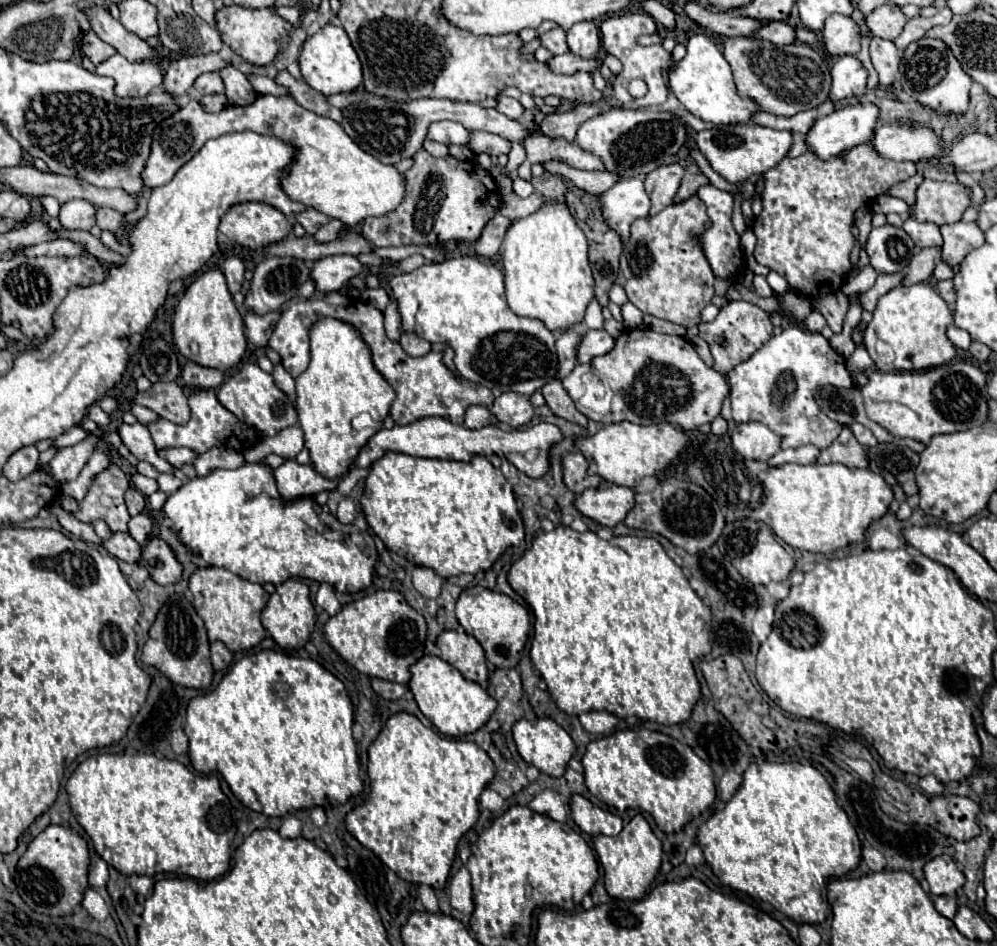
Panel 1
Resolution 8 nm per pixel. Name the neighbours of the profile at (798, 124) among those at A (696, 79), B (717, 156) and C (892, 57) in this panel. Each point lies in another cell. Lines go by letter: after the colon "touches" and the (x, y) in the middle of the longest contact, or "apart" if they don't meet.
A: touches (751, 115)
B: touches (776, 128)
C: apart

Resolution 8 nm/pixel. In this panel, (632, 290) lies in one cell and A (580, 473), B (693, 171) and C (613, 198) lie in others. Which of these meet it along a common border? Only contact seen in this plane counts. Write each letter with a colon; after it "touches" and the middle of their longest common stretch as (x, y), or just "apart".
A: apart
B: touches (686, 199)
C: touches (631, 226)

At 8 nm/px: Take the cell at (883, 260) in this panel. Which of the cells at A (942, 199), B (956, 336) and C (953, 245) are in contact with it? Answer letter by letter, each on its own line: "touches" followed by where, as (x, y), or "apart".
A: apart
B: apart
C: apart

